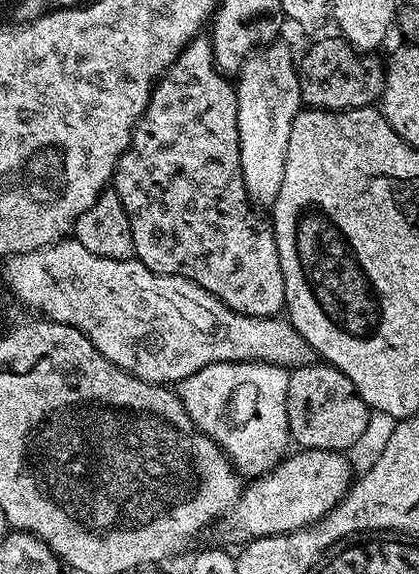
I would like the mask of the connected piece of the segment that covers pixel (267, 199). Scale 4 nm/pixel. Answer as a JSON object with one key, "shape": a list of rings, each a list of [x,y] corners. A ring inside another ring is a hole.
{"shape":[[[266,44],[247,58],[236,75],[238,103],[236,124],[240,136],[240,172],[246,197],[255,207],[273,207],[284,180],[284,160],[288,160],[288,136],[292,120],[303,109],[296,58],[286,46]]]}

